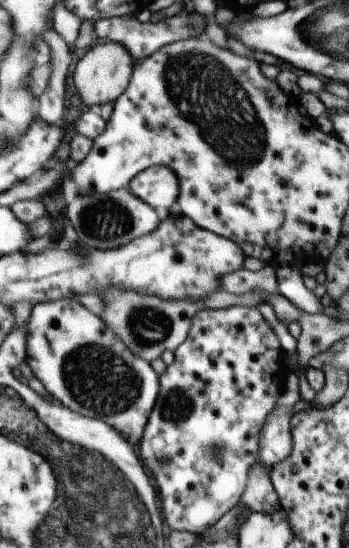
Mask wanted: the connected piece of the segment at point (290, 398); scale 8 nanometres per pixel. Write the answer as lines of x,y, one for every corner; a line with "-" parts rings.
293,371
288,375
286,389
278,397
276,407
266,419
264,431
260,431
262,437
262,461
268,465
266,471
271,471
276,463
282,463
292,451
291,419
294,413
294,405
300,400
298,391
298,376

